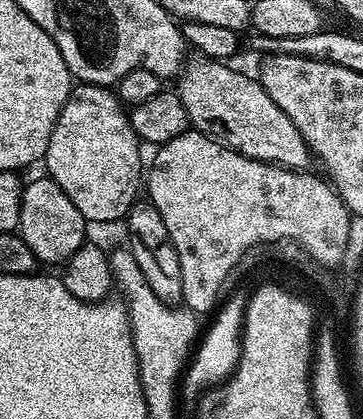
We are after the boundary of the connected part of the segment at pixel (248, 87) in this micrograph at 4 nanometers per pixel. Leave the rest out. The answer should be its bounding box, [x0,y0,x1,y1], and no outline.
[176,57,312,171]

